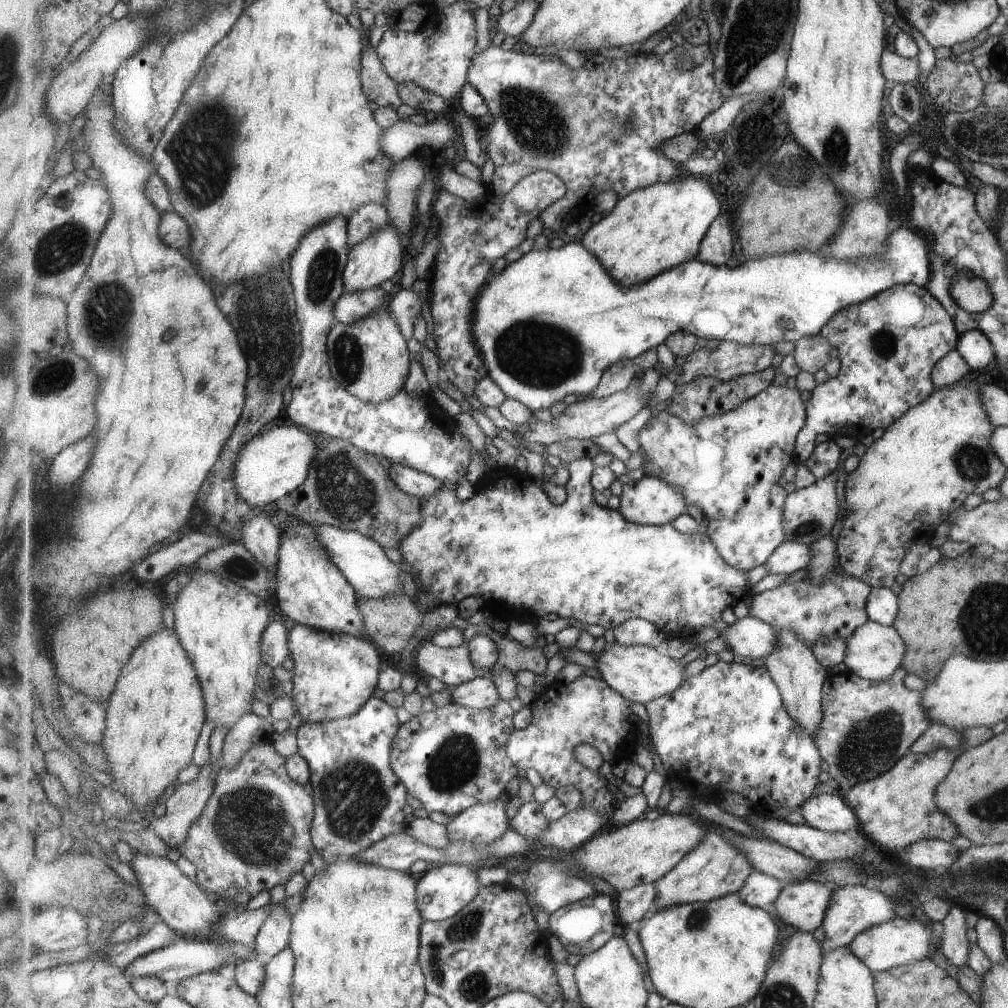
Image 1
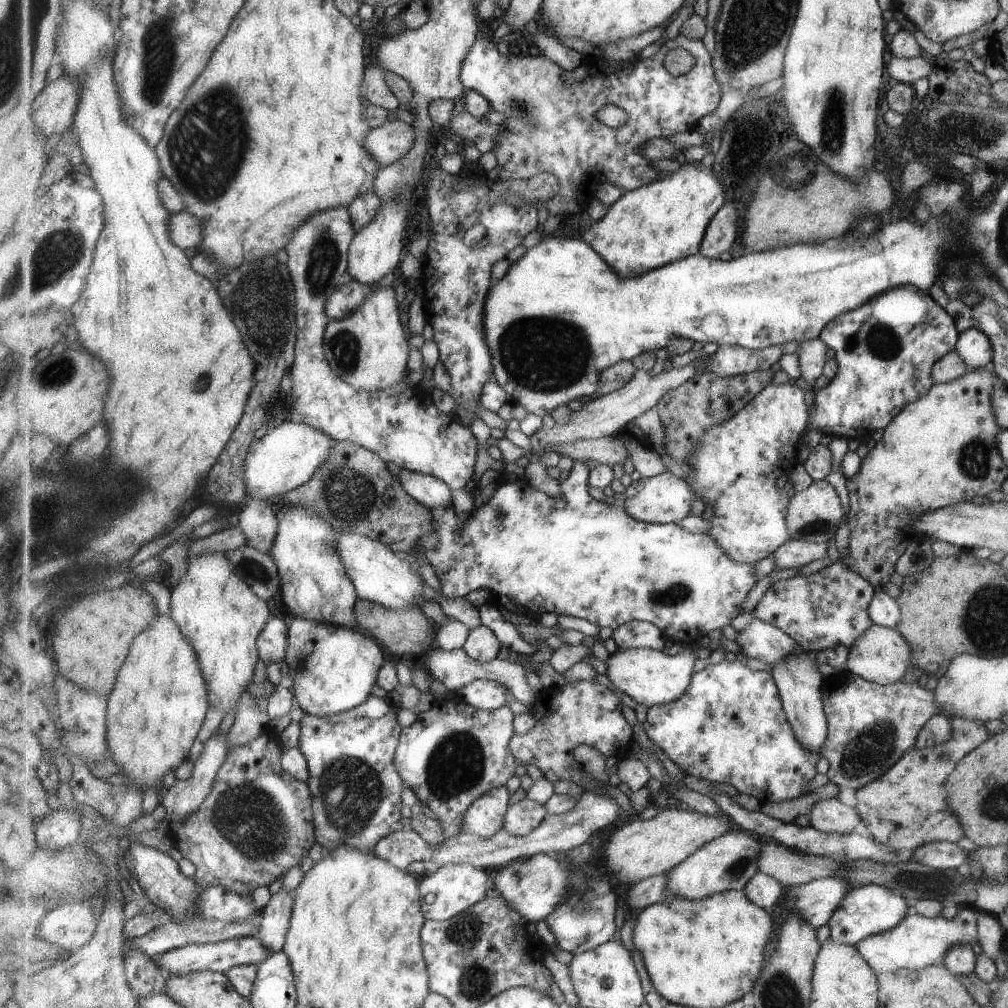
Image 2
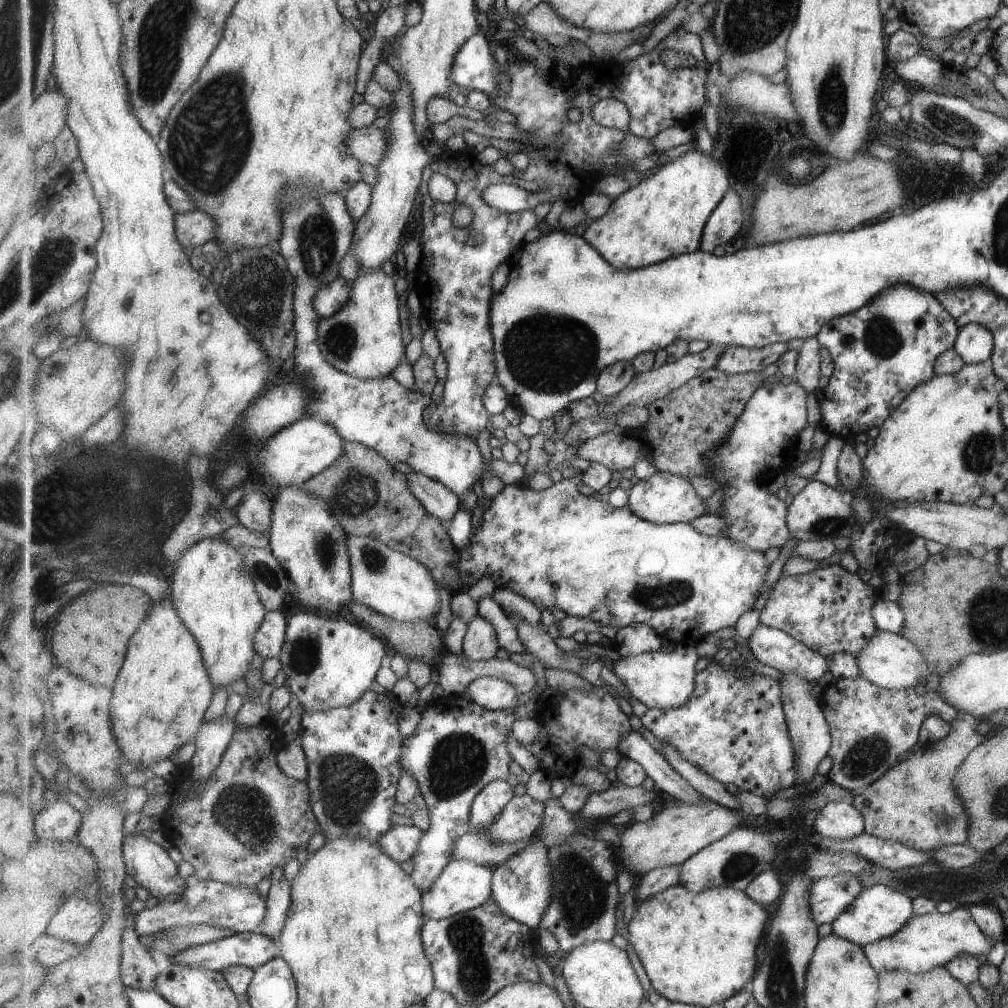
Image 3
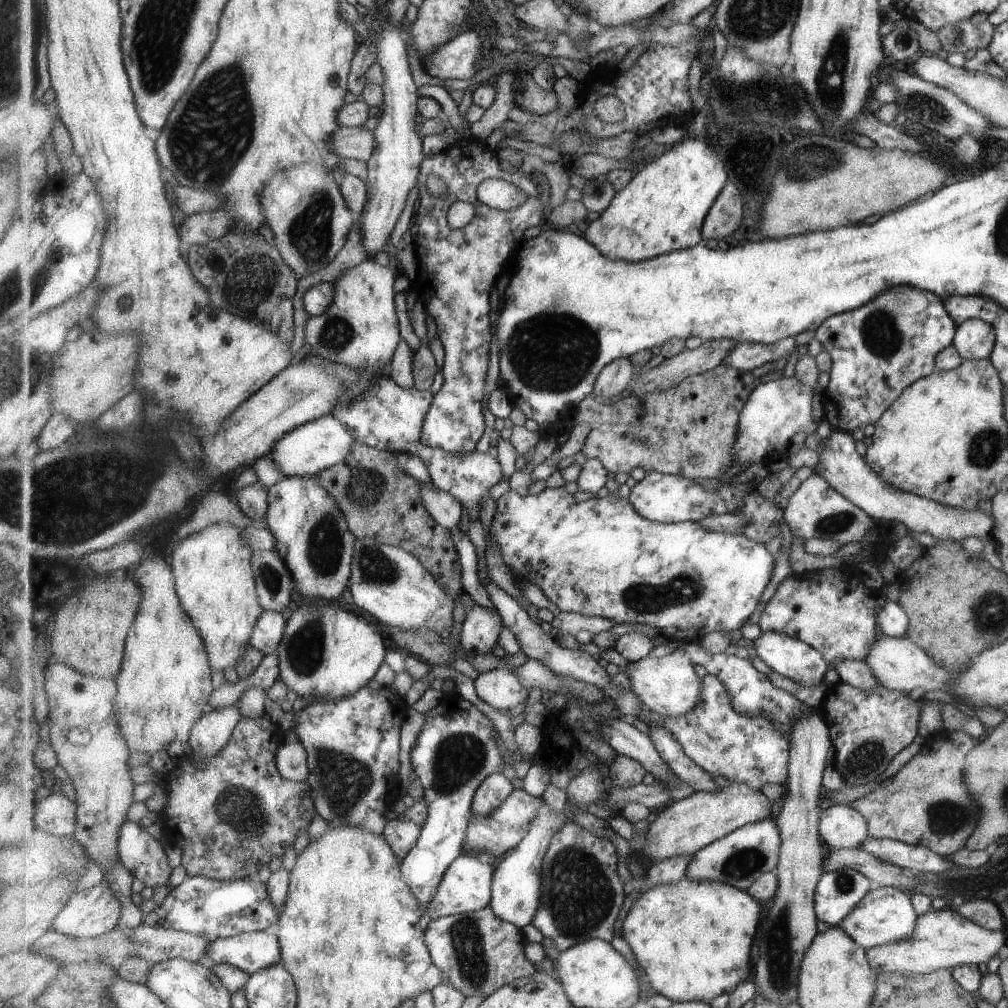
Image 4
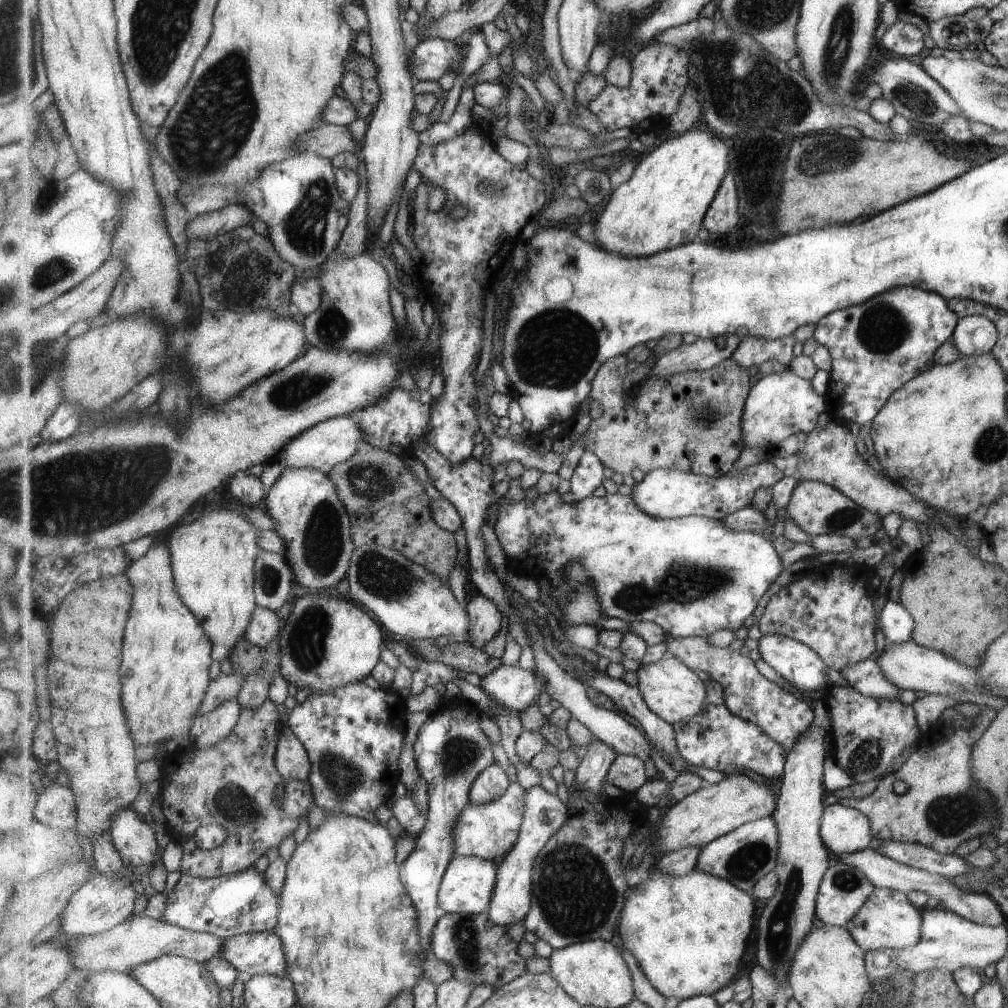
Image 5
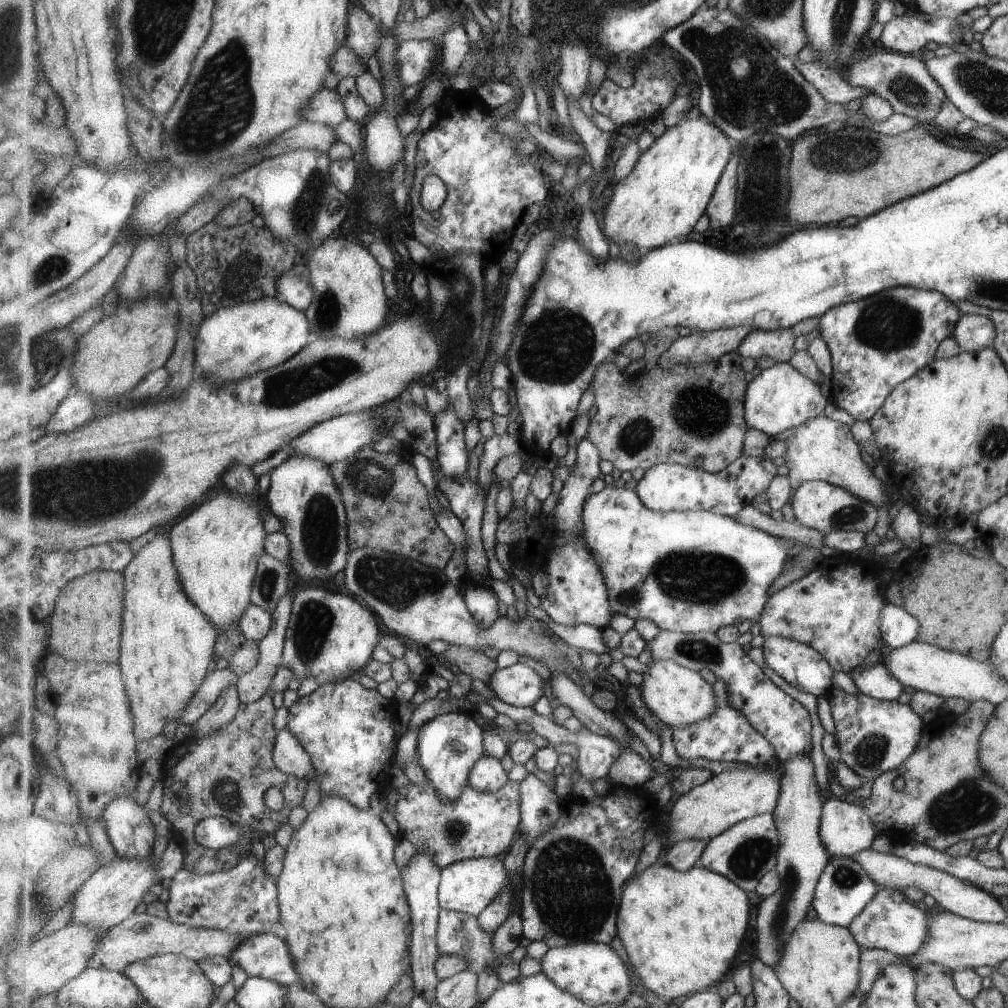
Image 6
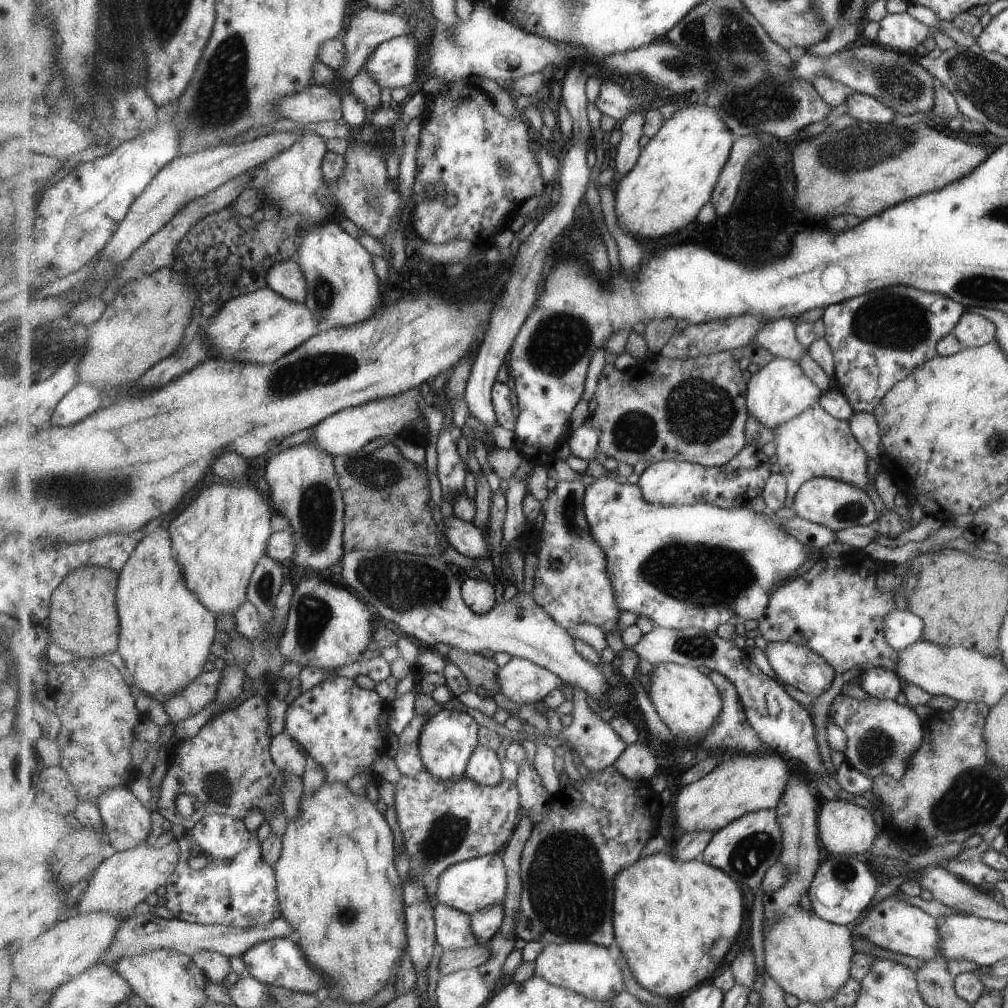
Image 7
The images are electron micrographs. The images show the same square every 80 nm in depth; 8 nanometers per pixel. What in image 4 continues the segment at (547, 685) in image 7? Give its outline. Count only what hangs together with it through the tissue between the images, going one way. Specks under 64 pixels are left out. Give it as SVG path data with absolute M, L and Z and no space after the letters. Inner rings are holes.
M514 668L480 673L474 686L482 701L504 713L514 714L520 710L529 696L529 689L515 674Z

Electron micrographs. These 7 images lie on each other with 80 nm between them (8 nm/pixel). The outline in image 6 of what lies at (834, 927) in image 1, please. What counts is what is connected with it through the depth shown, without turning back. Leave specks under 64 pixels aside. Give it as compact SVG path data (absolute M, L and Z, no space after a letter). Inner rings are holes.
M889 887L877 891L846 927L848 931L852 931L861 950L881 949L902 957L915 953L928 940L928 918L925 909L921 905L909 904L907 900L900 899L897 891Z

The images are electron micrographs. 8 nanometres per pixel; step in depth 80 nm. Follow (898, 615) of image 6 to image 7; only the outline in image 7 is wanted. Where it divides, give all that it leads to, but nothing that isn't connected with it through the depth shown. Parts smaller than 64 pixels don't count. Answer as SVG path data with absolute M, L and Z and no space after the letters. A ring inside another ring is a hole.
M892 610L884 618L884 637L888 645L896 651L901 651L919 640L922 628L921 619L909 610Z

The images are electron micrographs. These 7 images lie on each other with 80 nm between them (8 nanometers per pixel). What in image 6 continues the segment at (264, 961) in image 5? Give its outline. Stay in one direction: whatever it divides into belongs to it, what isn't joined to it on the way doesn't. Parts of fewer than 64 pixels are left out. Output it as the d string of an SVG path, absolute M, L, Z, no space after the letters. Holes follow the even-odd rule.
M273 931L245 939L229 959L249 977L265 977L282 985L300 986L288 942Z

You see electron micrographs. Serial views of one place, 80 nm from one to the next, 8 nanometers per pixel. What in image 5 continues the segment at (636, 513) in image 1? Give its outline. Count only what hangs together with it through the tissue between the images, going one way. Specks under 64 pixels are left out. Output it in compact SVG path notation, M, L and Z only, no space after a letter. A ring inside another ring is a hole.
M770 457L741 471L731 470L720 477L696 475L675 469L655 469L646 473L645 478L633 486L631 495L646 513L654 517L678 519L699 515L723 520L727 515L751 505L755 492L761 486L773 487L782 478L785 478L785 472L772 464Z

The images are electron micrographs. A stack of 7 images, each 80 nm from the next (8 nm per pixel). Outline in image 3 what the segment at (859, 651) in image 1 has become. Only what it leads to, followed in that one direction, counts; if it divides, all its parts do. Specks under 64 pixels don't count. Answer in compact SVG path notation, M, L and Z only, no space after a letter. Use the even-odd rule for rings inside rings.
M881 629L869 638L867 644L854 656L860 676L881 689L907 689L917 683L923 683L925 676L930 674L927 662L917 646L899 633L887 632Z

